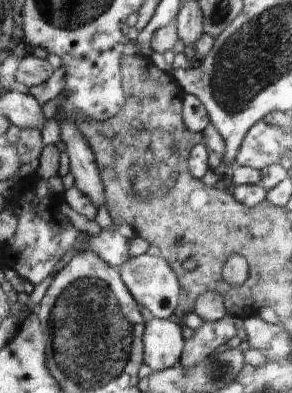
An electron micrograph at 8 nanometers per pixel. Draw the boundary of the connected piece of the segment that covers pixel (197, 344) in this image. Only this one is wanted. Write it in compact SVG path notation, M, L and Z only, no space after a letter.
M226 313L217 322L205 322L194 332L192 338L186 340L185 353L182 354L182 369L190 371L205 357L218 350L219 346L227 344L237 336L243 328L244 318Z

